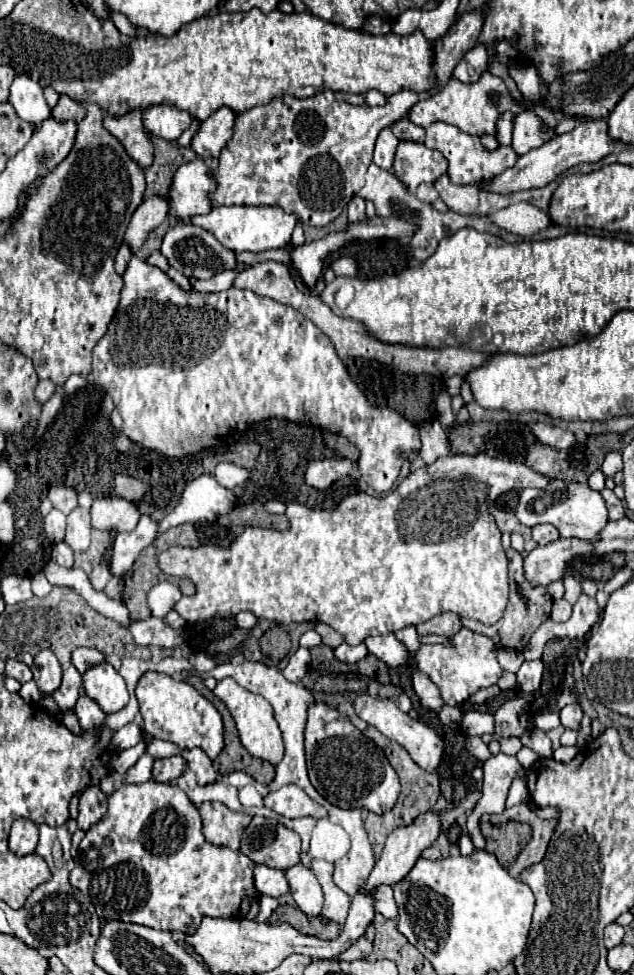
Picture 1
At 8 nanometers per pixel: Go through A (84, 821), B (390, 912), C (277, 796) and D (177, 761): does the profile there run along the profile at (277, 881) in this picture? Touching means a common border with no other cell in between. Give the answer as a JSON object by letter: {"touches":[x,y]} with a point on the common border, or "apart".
{"A":"apart","B":"apart","C":"apart","D":"apart"}

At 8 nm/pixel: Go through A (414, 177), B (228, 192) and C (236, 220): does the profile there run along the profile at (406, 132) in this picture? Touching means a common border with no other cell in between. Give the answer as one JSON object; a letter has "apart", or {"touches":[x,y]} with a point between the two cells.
{"A":{"touches":[412,141]},"B":{"touches":[398,120]},"C":"apart"}

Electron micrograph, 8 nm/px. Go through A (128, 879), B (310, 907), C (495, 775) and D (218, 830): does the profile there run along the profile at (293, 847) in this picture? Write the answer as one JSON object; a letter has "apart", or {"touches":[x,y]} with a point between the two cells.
{"A":{"touches":[247,856]},"B":{"touches":[291,866]},"C":"apart","D":{"touches":[242,833]}}

